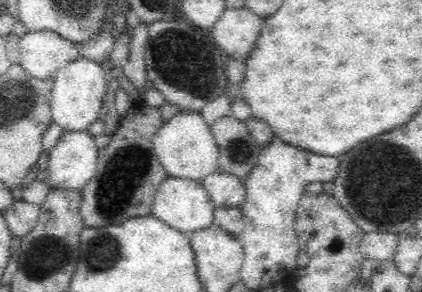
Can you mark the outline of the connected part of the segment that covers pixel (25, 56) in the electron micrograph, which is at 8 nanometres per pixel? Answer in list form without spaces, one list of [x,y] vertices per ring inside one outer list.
[[[50,31],[25,33],[18,38],[17,62],[37,79],[54,78],[57,70],[81,57],[80,51]]]

